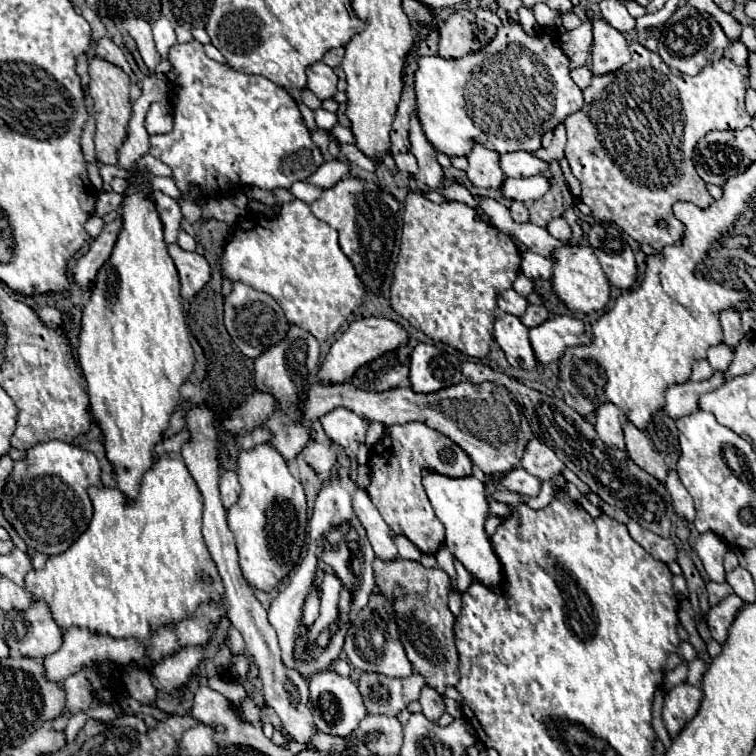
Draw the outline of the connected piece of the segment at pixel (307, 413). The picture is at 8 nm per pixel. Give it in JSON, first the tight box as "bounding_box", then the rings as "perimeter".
{"bounding_box":[301,381,531,475],"perimeter":[[[487,381],[479,385],[465,385],[467,387],[447,387],[437,393],[419,395],[413,389],[367,393],[363,389],[357,389],[353,383],[315,383],[305,389],[305,399],[301,401],[301,421],[315,421],[337,407],[351,409],[359,417],[367,421],[379,421],[387,427],[395,423],[423,421],[439,433],[447,435],[451,441],[455,441],[485,475],[503,475],[519,463],[523,449],[531,439],[529,423],[505,387]]]}

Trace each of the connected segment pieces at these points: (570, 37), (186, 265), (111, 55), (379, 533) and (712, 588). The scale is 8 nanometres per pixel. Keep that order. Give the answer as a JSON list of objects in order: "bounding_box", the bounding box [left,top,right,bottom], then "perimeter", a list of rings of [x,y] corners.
[{"bounding_box":[559,21,593,69],"perimeter":[[[583,21],[581,27],[577,27],[573,31],[567,31],[559,37],[561,47],[565,49],[565,53],[569,57],[571,69],[581,67],[581,65],[587,63],[587,57],[591,53],[591,41],[593,41],[591,29],[593,29],[591,21]]]},{"bounding_box":[169,245,211,299],"perimeter":[[[169,245],[169,255],[179,271],[181,297],[191,299],[211,279],[211,267],[203,255],[183,251],[179,245]]]},{"bounding_box":[95,37,137,83],"perimeter":[[[101,37],[101,39],[95,43],[95,55],[101,57],[101,59],[107,59],[109,63],[113,63],[113,65],[117,65],[117,67],[121,67],[121,69],[127,71],[127,73],[131,75],[131,79],[137,83],[137,77],[135,77],[133,71],[129,69],[123,51],[113,43],[111,37]]]},{"bounding_box":[353,489,397,561],"perimeter":[[[357,489],[353,493],[353,511],[355,511],[357,519],[361,521],[361,525],[365,527],[367,539],[369,539],[375,555],[383,561],[395,559],[397,547],[393,543],[393,531],[383,521],[381,513],[377,511],[377,507],[371,503],[369,495],[363,489]]]},{"bounding_box":[707,583,733,605],"perimeter":[[[707,583],[707,593],[709,593],[709,603],[711,605],[717,605],[727,595],[731,595],[733,589],[727,583]]]}]

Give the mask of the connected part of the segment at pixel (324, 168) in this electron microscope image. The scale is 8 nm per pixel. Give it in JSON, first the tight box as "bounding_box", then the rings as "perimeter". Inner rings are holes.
{"bounding_box":[307,159,351,189],"perimeter":[[[329,159],[307,179],[307,183],[319,189],[331,189],[331,185],[337,185],[345,175],[349,175],[349,171],[351,171],[351,163]]]}

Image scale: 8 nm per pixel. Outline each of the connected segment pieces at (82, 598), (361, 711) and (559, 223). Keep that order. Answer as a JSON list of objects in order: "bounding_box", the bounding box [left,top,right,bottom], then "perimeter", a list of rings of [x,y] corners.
[{"bounding_box":[25,457,223,643],"perimeter":[[[159,457],[143,475],[135,499],[129,499],[119,487],[105,485],[91,485],[89,499],[93,503],[93,519],[85,533],[65,553],[49,557],[41,571],[29,571],[25,577],[25,585],[33,599],[49,603],[59,627],[79,625],[95,633],[135,637],[147,643],[153,629],[193,615],[201,603],[223,599],[223,581],[201,535],[203,497],[183,459]]]},{"bounding_box":[309,669,367,737],"perimeter":[[[329,669],[311,675],[309,693],[311,693],[309,701],[311,701],[311,713],[313,713],[315,727],[323,733],[347,737],[357,729],[359,721],[367,715],[367,711],[363,707],[363,697],[357,691],[357,685],[349,677],[341,677]]]},{"bounding_box":[547,217,571,243],"perimeter":[[[563,217],[553,219],[553,221],[547,225],[547,231],[549,231],[555,239],[559,239],[559,241],[563,241],[563,243],[567,243],[567,241],[571,239],[571,225],[569,225]]]}]

